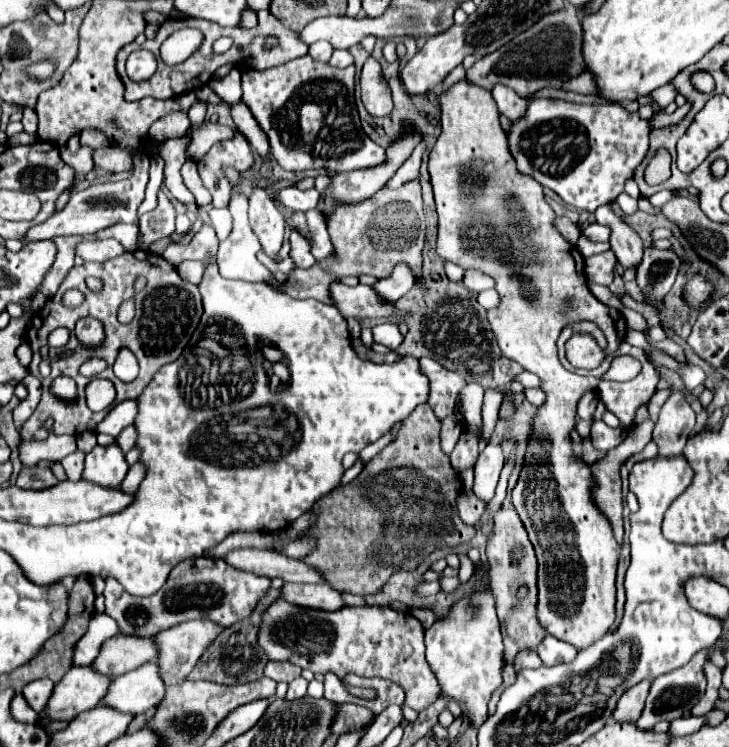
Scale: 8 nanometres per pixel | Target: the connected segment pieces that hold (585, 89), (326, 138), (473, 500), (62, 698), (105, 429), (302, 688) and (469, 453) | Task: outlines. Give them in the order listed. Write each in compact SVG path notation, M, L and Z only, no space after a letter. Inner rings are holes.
M584 72L582 76L572 78L564 86L564 90L572 90L572 92L578 92L578 94L596 94L596 80L592 80L590 72Z
M300 56L284 66L268 68L262 72L246 70L242 72L242 102L250 108L260 128L268 136L270 156L284 168L292 172L324 168L328 172L344 172L344 170L360 170L372 168L386 160L384 150L374 144L362 130L358 120L358 108L354 102L354 64L348 68L334 68L326 62L316 62L312 56Z
M462 492L460 498L458 498L458 512L460 512L462 522L474 526L484 516L486 502L482 502L480 498L476 498L474 492Z
M74 666L66 672L60 684L54 686L48 708L40 714L40 724L48 720L72 720L80 712L92 710L108 692L112 678L104 676L92 666Z
M124 400L120 404L116 404L108 414L106 418L98 424L96 432L102 432L102 434L108 434L112 438L118 438L118 434L134 424L134 418L136 418L136 412L138 412L138 400Z
M296 678L290 682L290 688L288 688L288 694L286 694L286 700L296 700L296 698L302 698L306 694L306 688L308 688L308 680L306 678Z
M462 432L460 442L456 444L456 448L450 454L450 460L452 460L454 470L458 470L458 472L462 472L466 468L474 468L474 464L478 460L478 440L476 440L476 436L470 434L470 432Z

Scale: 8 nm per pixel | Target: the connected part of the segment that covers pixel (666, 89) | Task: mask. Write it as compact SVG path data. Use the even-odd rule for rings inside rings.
M666 84L666 86L658 88L658 90L654 90L650 96L654 102L658 102L658 104L664 108L664 106L668 106L670 102L674 102L674 98L678 96L678 90L676 90L674 84Z

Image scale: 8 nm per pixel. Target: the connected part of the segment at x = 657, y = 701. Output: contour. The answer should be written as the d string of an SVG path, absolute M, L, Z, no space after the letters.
M708 650L698 652L686 666L682 666L682 668L678 668L674 672L668 672L664 676L658 676L652 682L646 706L644 706L642 716L638 718L636 726L640 730L652 730L658 722L662 722L662 720L672 722L672 720L680 718L684 714L684 710L690 710L704 696L704 690L706 690L706 680L704 680L704 672L702 672L702 664L706 660L708 660Z

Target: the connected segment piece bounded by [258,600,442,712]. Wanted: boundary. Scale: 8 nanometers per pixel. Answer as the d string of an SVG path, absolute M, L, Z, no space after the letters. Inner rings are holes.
M278 600L264 612L260 626L262 628L258 634L258 644L270 660L290 660L302 666L304 670L312 670L314 674L332 672L336 676L356 674L366 678L392 680L394 684L400 684L400 688L404 690L406 706L414 708L416 712L428 708L442 694L442 688L430 664L424 658L422 624L408 612L398 612L390 606L344 606L342 610L326 612L314 608L300 608L296 604L288 604L286 600Z

